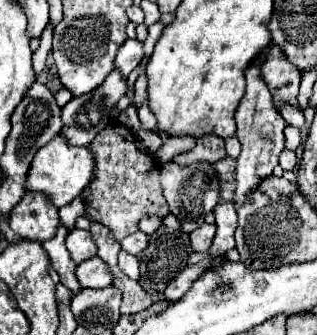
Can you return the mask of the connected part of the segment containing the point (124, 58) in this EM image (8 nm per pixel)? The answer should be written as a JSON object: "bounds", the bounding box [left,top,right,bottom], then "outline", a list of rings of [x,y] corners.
{"bounds":[115,40,143,78],"outline":[[[127,40],[115,58],[115,68],[121,70],[121,76],[127,78],[129,72],[139,66],[139,62],[143,60],[143,44],[139,40]]]}

